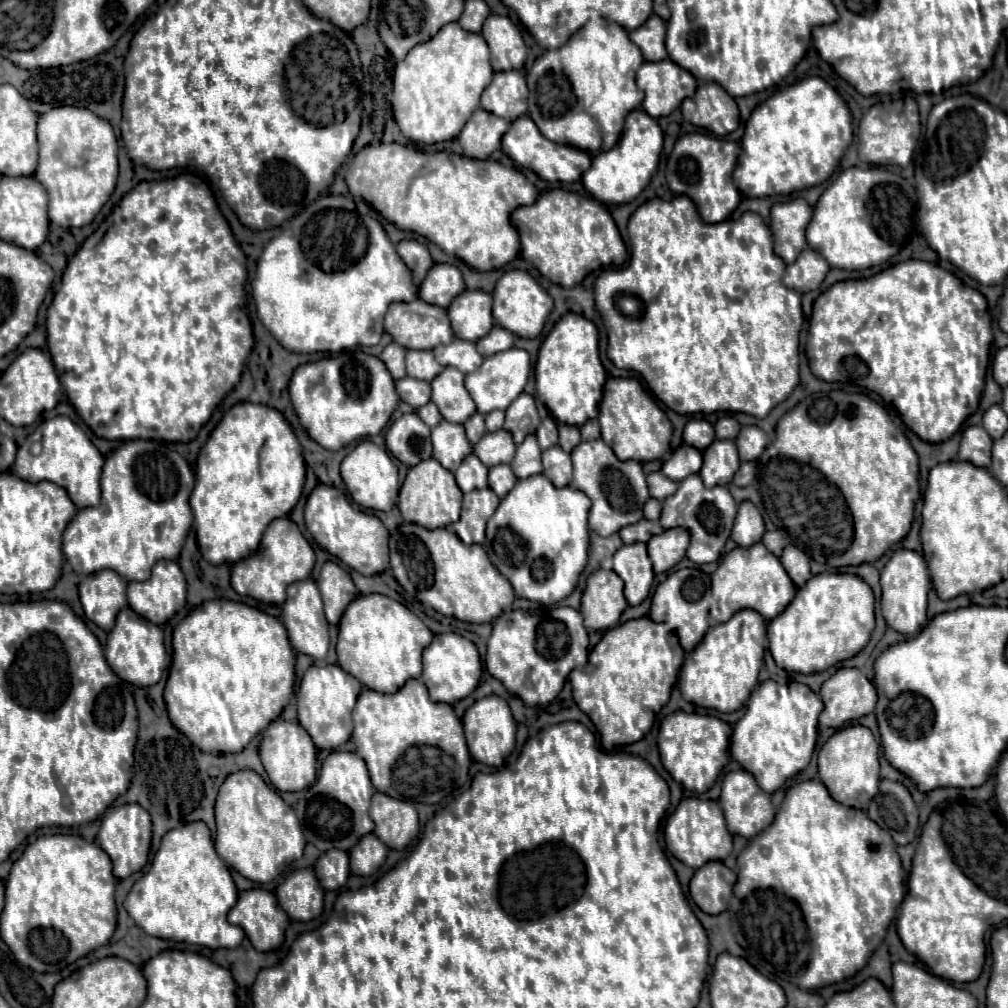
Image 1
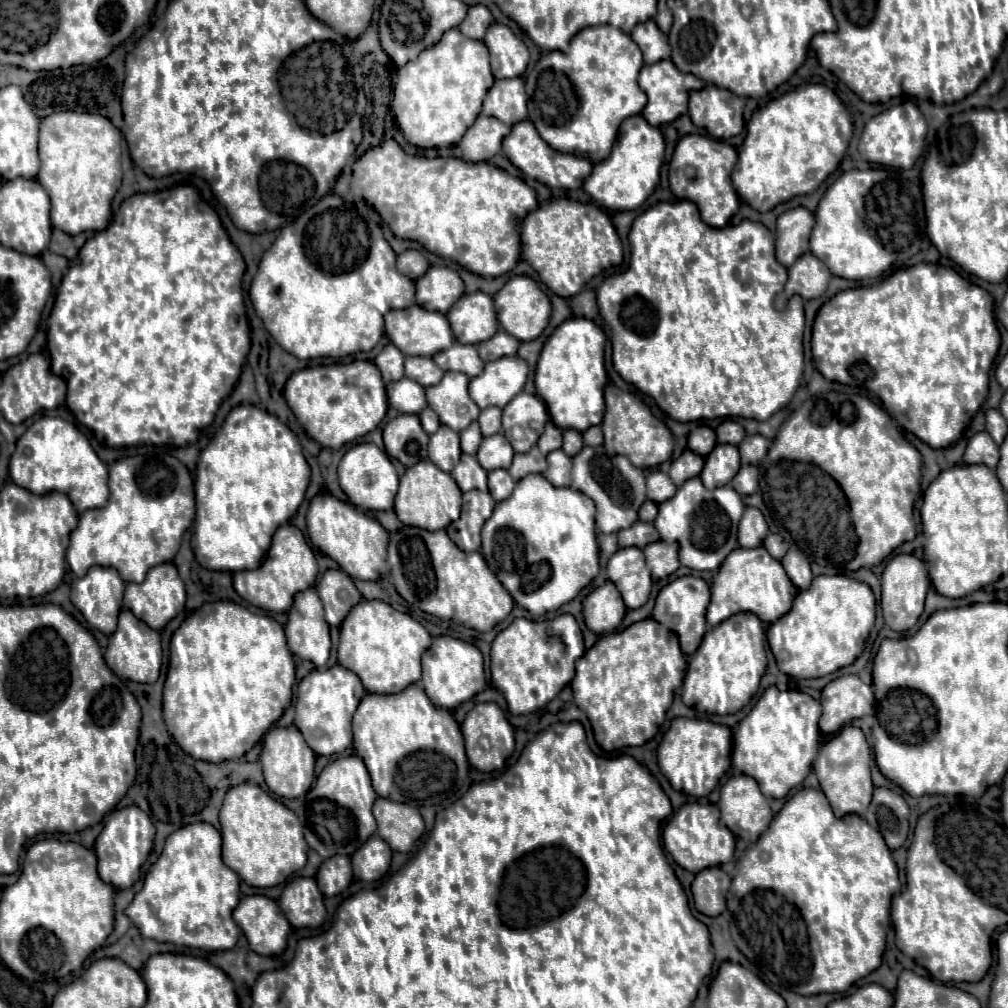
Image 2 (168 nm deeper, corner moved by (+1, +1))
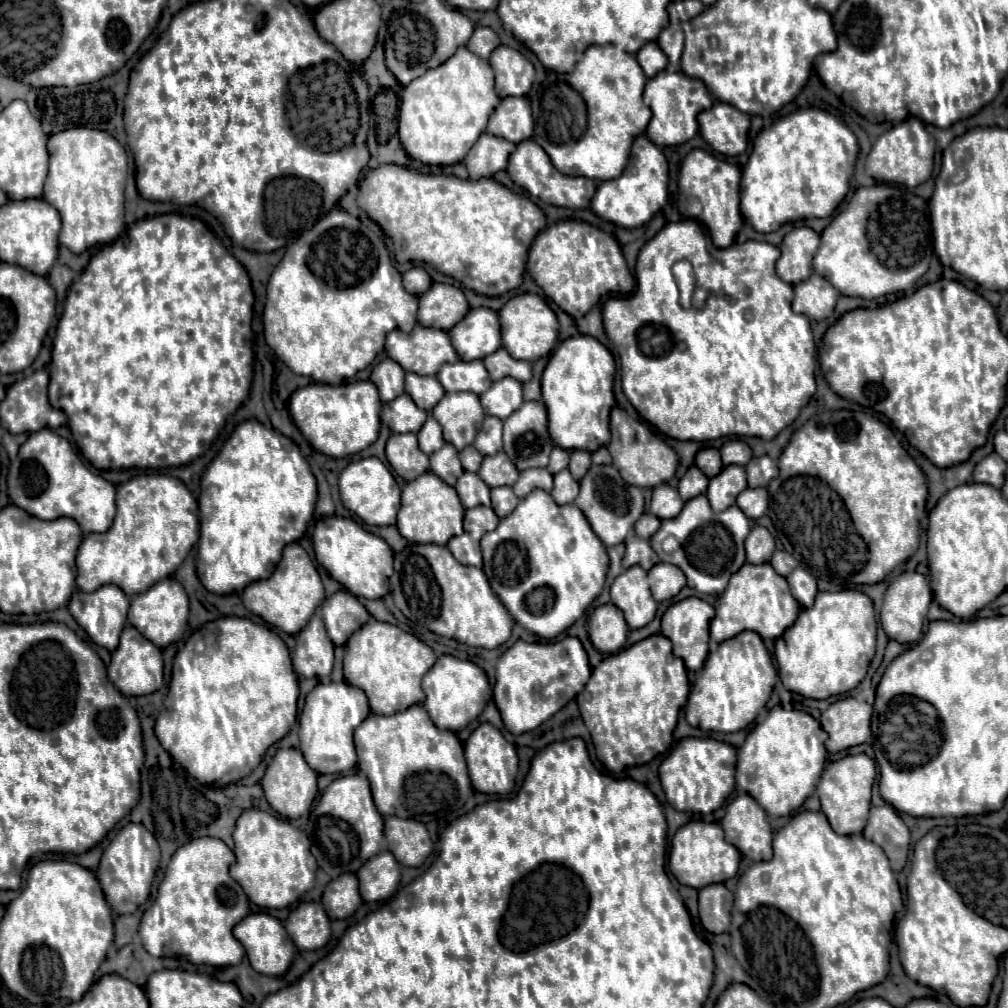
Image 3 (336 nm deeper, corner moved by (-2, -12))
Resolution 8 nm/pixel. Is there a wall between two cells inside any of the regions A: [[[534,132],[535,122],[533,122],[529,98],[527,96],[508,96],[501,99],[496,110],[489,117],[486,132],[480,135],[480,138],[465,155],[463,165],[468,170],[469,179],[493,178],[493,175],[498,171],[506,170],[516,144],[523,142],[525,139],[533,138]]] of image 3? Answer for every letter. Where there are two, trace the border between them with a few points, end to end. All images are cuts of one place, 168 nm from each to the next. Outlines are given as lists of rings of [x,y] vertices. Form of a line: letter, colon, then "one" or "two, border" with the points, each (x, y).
A: two, border (486, 132), (506, 138), (515, 144)

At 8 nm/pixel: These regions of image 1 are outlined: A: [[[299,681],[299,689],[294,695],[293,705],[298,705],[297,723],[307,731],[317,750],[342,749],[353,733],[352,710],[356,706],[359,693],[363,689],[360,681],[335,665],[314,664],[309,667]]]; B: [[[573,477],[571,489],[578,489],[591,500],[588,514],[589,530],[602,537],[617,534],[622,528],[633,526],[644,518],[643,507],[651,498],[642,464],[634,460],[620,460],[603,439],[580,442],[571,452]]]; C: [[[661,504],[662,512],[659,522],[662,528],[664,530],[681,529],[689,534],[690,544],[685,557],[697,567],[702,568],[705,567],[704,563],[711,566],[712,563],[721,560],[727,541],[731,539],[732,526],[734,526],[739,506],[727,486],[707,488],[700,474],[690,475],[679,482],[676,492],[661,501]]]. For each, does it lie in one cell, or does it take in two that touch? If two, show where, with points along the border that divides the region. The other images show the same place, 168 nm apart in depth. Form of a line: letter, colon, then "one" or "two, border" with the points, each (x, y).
A: one
B: one
C: one

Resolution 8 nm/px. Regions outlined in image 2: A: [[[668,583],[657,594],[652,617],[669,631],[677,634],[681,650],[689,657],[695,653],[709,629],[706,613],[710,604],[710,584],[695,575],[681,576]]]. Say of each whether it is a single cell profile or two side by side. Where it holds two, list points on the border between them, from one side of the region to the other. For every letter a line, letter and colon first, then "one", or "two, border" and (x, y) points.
A: one

